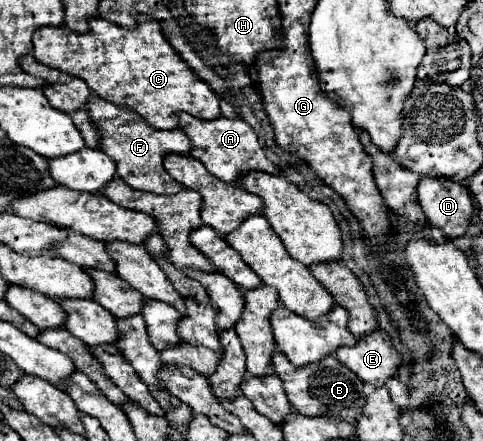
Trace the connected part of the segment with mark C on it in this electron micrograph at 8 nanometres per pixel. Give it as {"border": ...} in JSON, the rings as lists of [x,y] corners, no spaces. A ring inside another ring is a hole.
{"border":[[[140,16],[136,30],[92,18],[88,34],[68,32],[64,26],[46,26],[34,34],[32,42],[36,60],[82,78],[100,98],[136,110],[152,128],[176,130],[178,112],[188,112],[204,120],[220,116],[220,98],[216,92],[180,60],[178,52],[164,38],[160,24],[152,18]]]}

